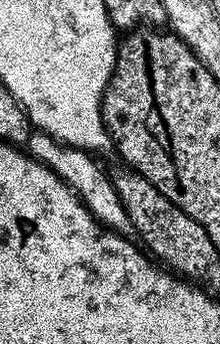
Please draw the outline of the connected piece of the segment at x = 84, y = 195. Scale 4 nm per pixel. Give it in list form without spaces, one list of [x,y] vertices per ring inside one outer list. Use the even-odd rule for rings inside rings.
[[[33,130],[24,144],[28,155],[40,161],[78,194],[79,199],[97,222],[114,233],[128,235],[132,233],[132,224],[125,208],[122,207],[117,191],[114,190],[111,176],[94,161],[87,150],[74,148],[64,142],[56,141],[48,133]]]

